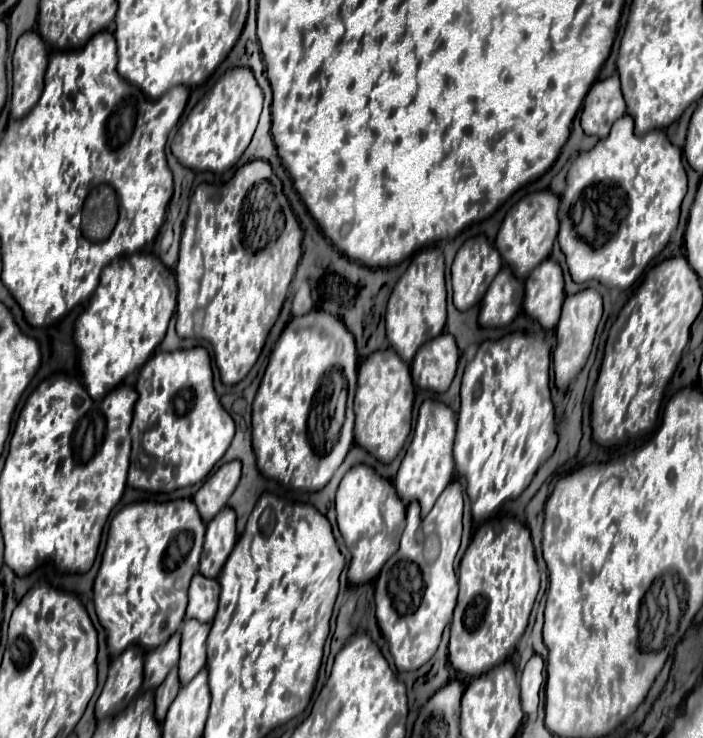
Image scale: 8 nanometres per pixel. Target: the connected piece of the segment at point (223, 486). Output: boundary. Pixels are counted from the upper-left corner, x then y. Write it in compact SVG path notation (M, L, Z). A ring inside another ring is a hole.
M240 461L224 463L196 491L194 503L196 503L204 523L208 523L226 505L228 497L232 495L232 491L236 489L236 485L240 481L240 471L242 471L242 463Z

